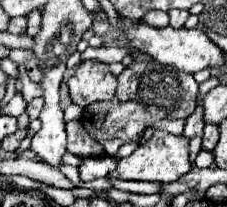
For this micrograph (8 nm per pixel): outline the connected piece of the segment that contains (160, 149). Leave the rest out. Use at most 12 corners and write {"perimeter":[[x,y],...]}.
{"perimeter":[[154,131],[110,173],[128,181],[178,181],[190,141]]}

